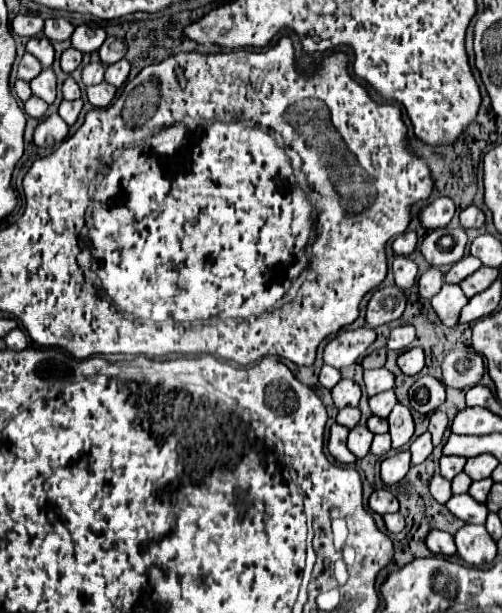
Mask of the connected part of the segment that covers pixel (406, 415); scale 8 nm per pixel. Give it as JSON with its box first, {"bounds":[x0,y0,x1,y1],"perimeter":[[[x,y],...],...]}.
{"bounds":[388,405,414,449],"perimeter":[[[396,405],[392,409],[392,413],[388,415],[388,423],[390,423],[390,435],[392,435],[392,447],[398,449],[402,445],[406,445],[412,435],[414,435],[414,421],[410,415],[410,409],[404,405]]]}

